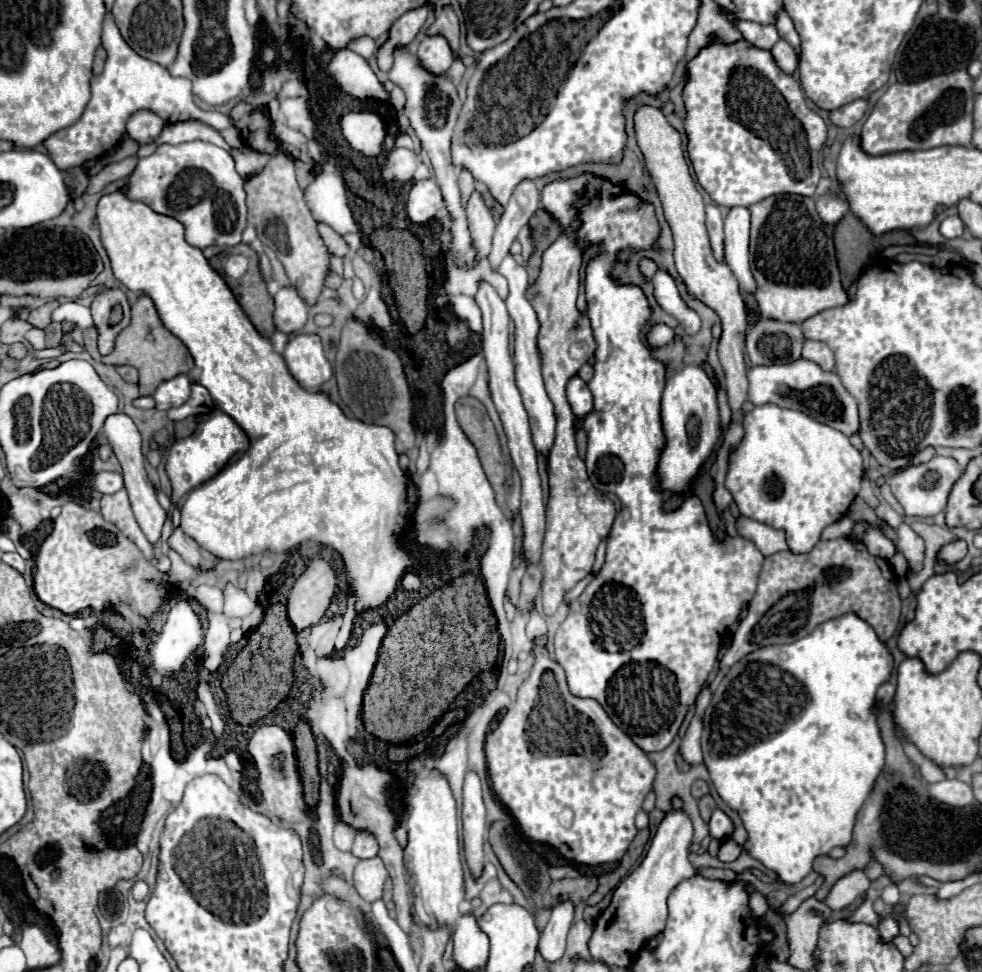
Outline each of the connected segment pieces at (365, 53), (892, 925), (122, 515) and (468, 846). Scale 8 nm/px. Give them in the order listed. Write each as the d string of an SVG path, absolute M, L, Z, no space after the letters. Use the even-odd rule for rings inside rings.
M358 38L358 40L354 40L354 42L350 44L350 48L352 48L356 54L360 54L366 62L370 62L370 56L372 56L374 50L376 50L376 42L374 42L372 38Z
M884 918L878 926L878 932L880 932L880 938L884 942L890 942L896 934L898 934L898 924L892 920L892 918Z
M118 490L110 496L102 496L100 512L108 522L116 524L144 552L144 556L158 566L160 572L166 572L166 574L170 572L170 560L156 560L150 542L146 540L146 536L138 528L134 514L132 514L132 508L130 508L130 502L128 502L128 494L124 490Z
M468 772L464 780L464 806L462 806L462 838L464 838L464 850L466 850L466 862L474 876L482 872L484 866L484 852L482 844L486 838L486 808L482 800L482 784L476 772Z

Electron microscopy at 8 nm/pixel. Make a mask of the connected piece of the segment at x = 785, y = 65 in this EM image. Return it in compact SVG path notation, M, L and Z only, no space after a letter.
M778 40L770 52L772 52L776 64L778 64L786 74L792 74L794 68L798 66L798 56L796 56L796 52L792 50L792 46L790 46L786 40Z

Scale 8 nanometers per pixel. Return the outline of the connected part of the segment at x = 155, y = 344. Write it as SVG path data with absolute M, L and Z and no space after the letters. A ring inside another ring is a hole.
M140 296L132 304L132 320L130 324L118 334L116 348L108 356L100 356L104 364L130 364L140 372L140 394L152 394L160 382L170 380L178 374L188 374L194 368L194 358L190 356L188 348L162 324L156 306L150 296Z

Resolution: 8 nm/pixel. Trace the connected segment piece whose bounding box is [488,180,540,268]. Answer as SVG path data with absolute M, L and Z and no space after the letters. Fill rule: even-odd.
M522 180L518 184L518 188L514 190L502 220L496 226L494 232L494 240L492 240L492 252L488 256L490 264L494 268L498 268L498 264L502 262L502 258L508 254L514 238L518 236L520 228L528 224L528 220L532 218L532 214L538 210L540 204L540 190L536 186L534 180Z

